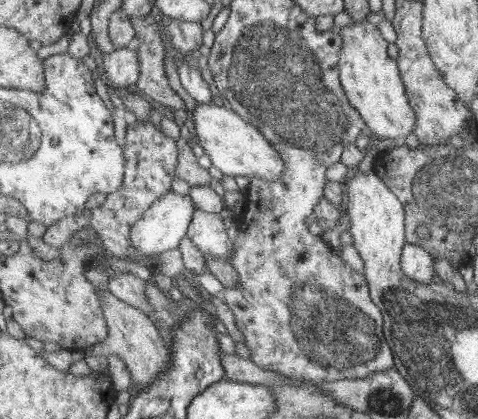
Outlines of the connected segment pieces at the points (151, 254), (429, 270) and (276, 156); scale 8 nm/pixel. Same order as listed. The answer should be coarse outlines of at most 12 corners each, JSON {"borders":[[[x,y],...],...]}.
{"borders":[[[172,190],[132,229],[148,260],[180,248],[198,208]],[[406,244],[401,268],[412,280],[432,282],[436,258],[421,245]],[[228,103],[197,104],[198,144],[224,175],[279,180],[272,142]]]}

